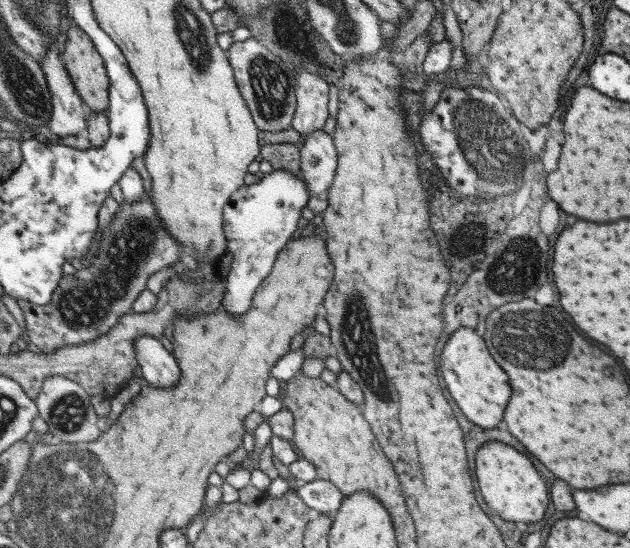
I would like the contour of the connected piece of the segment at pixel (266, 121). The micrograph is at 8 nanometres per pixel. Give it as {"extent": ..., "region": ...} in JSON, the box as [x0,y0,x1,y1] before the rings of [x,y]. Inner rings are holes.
{"extent":[227,36,298,132],"region":[[[250,36],[241,42],[234,42],[227,51],[242,95],[248,102],[258,129],[277,132],[292,129],[298,108],[296,71],[284,58],[275,55],[259,39]]]}

